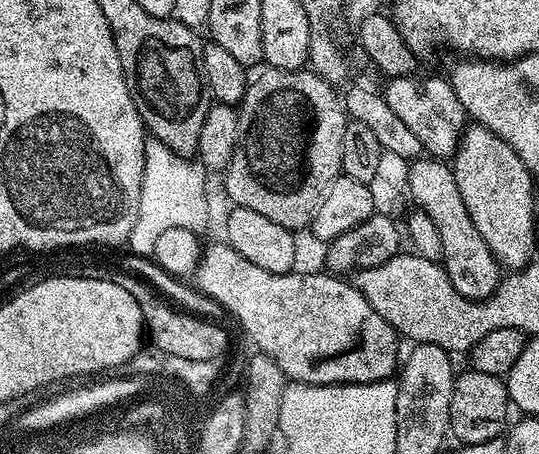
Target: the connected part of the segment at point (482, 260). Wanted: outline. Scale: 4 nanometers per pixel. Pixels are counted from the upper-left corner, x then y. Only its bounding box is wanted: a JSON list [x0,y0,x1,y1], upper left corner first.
[406,157,502,299]

